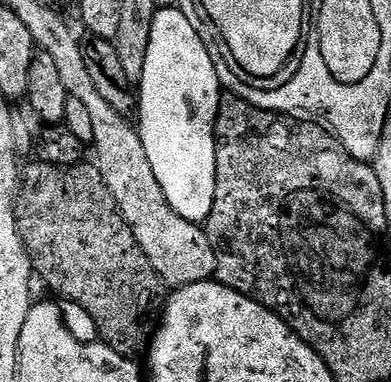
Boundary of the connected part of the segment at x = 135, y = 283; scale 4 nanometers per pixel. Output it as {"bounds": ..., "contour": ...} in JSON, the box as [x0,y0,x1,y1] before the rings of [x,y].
{"bounds":[16,162,166,358],"contour":[[[35,162],[23,169],[18,180],[16,225],[24,249],[32,260],[35,275],[40,276],[65,301],[82,306],[98,326],[98,337],[118,354],[136,358],[151,341],[166,303],[166,285],[150,266],[142,246],[134,238],[124,215],[114,202],[114,194],[106,186],[99,167],[81,162],[75,168]]]}

